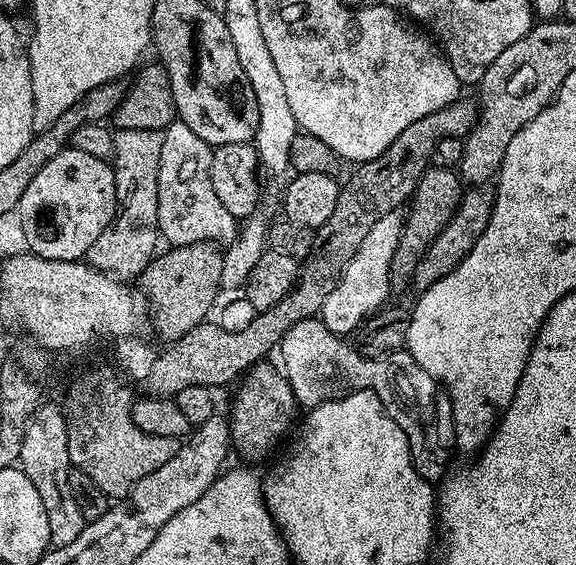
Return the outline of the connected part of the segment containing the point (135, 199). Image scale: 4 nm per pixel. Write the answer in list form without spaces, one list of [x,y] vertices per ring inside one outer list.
[[[119,129],[114,135],[114,154],[111,165],[116,174],[116,217],[112,219],[106,230],[98,234],[94,246],[90,246],[86,262],[99,272],[107,272],[125,282],[131,276],[144,276],[148,271],[149,262],[157,255],[156,243],[161,243],[160,227],[158,226],[158,166],[162,158],[163,132],[158,130],[126,130]]]

